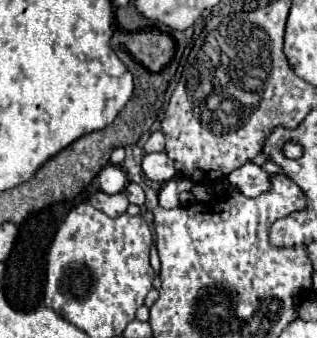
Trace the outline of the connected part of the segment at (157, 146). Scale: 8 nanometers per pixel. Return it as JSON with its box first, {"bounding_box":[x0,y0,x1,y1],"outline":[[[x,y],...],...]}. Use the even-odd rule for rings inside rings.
{"bounding_box":[145,130,165,152],"outline":[[[157,130],[145,142],[145,152],[163,152],[163,150],[165,150],[165,140],[163,140],[163,134]]]}

